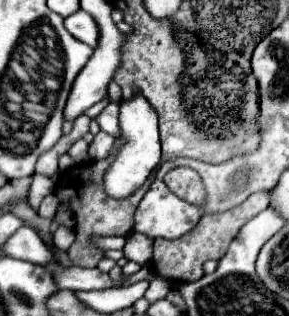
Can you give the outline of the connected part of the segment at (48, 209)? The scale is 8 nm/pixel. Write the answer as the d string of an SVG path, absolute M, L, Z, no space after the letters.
M55 194L47 195L40 204L38 214L44 218L53 218L60 201Z

